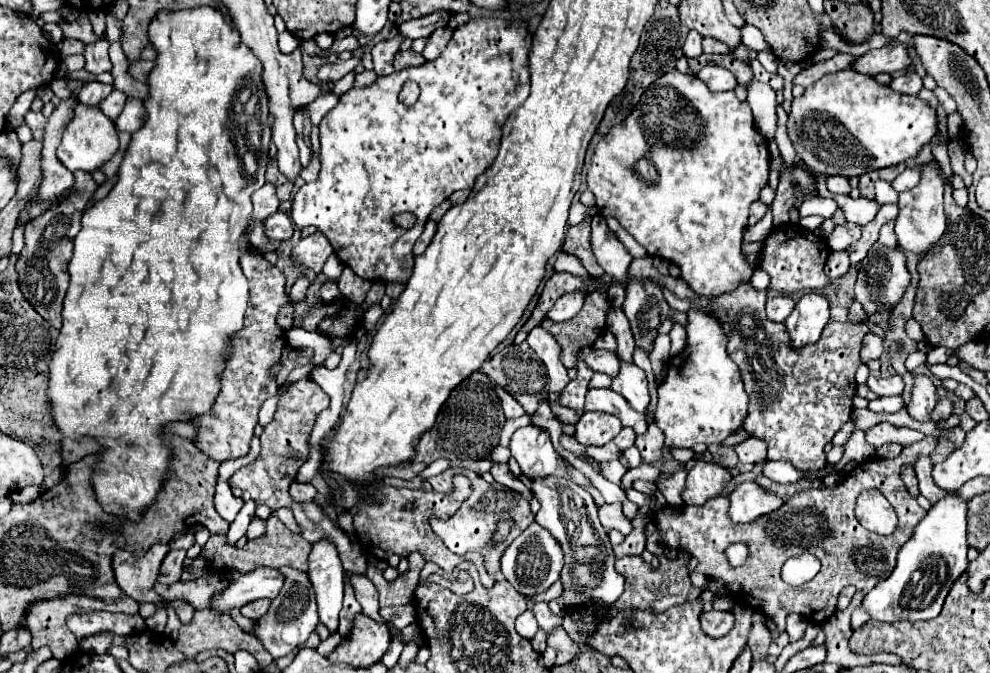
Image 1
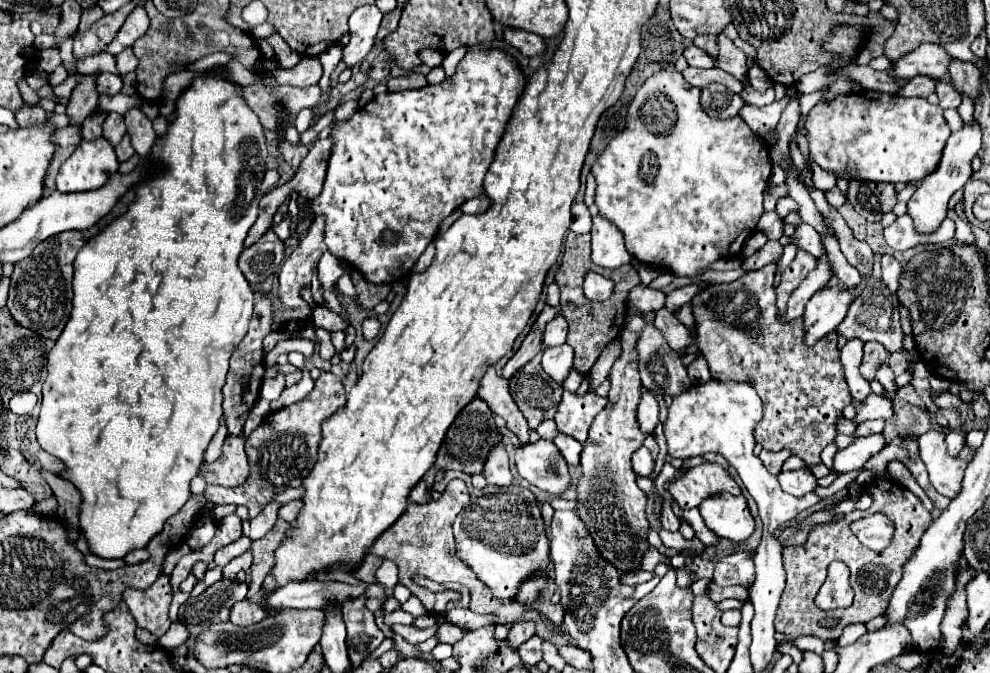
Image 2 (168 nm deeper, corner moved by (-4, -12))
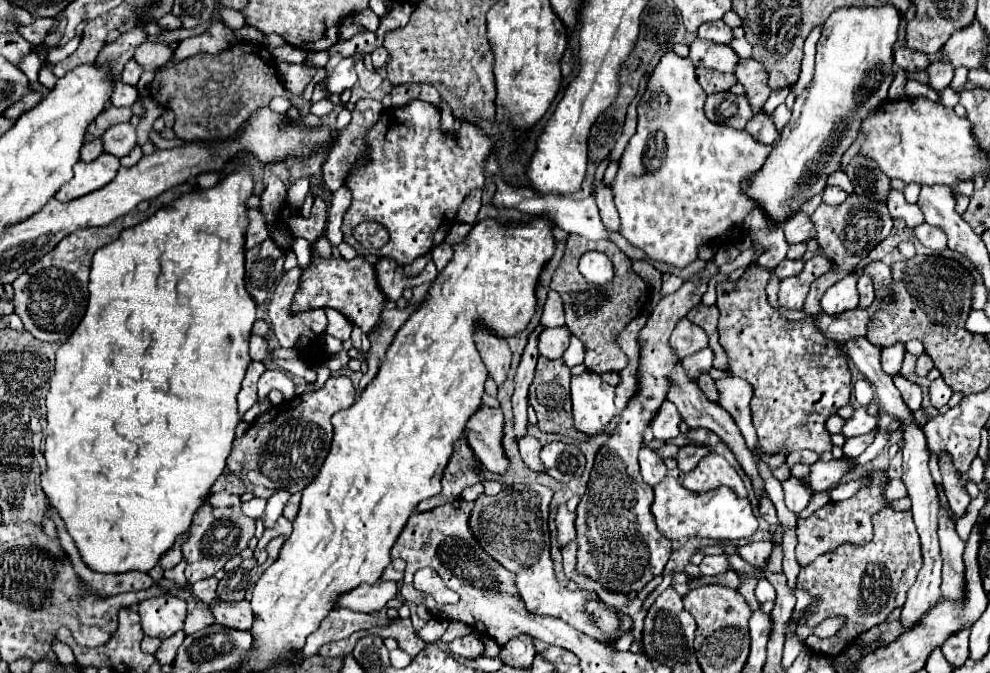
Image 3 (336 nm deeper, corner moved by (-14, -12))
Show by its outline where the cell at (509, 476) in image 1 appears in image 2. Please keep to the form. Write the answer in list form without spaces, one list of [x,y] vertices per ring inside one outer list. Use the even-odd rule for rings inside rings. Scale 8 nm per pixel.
[[[497,444],[489,452],[489,458],[485,460],[481,474],[485,476],[487,484],[495,484],[495,486],[511,486],[513,484],[511,470],[509,470],[509,456],[507,456],[503,444]]]

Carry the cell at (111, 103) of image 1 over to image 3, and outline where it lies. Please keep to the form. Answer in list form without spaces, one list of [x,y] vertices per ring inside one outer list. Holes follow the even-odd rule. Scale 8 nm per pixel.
[[[129,122],[111,126],[103,134],[103,148],[117,158],[127,156],[135,148],[135,128]]]

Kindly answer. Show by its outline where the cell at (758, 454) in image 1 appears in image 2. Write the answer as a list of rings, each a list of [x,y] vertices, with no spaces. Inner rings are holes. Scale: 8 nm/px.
[[[763,450],[763,452],[759,454],[763,466],[765,466],[767,472],[773,474],[773,476],[777,476],[777,474],[781,472],[781,466],[785,464],[785,460],[787,460],[789,456],[791,456],[791,454],[789,454],[787,450],[779,450],[779,452],[767,452],[767,450]]]

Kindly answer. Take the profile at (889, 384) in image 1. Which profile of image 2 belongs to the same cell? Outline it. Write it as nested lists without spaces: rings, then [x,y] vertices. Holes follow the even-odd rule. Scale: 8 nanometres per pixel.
[[[869,394],[861,402],[861,408],[859,408],[859,404],[855,406],[855,418],[853,418],[853,422],[861,424],[865,420],[877,420],[877,418],[889,420],[891,416],[893,416],[893,400],[877,396],[877,394]]]

